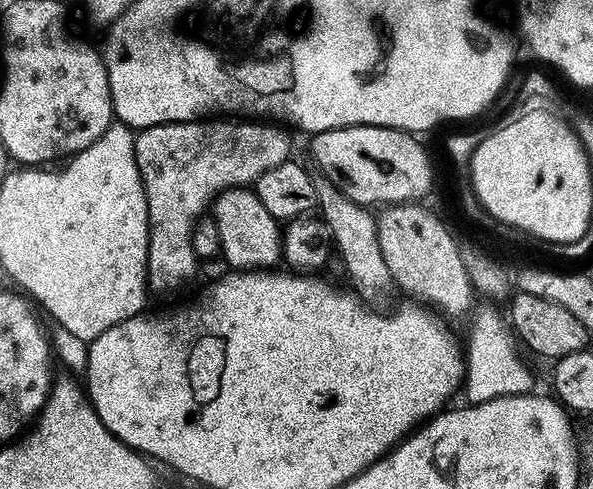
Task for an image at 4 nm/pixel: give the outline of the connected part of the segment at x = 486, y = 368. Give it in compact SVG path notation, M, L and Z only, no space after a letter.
M483 305L474 313L476 316L469 334L469 346L465 350L463 394L468 398L466 401L484 404L493 398L528 395L534 389L533 376L519 356L520 349L512 328L506 317L491 307L494 305Z

